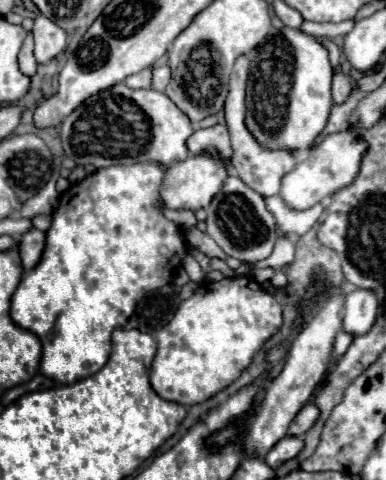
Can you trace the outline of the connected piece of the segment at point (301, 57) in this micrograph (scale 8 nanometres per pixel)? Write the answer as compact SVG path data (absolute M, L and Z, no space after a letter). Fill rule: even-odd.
M272 28L262 44L250 54L250 76L246 88L246 128L264 148L308 150L326 128L332 96L332 64L326 48L312 36L282 28Z

